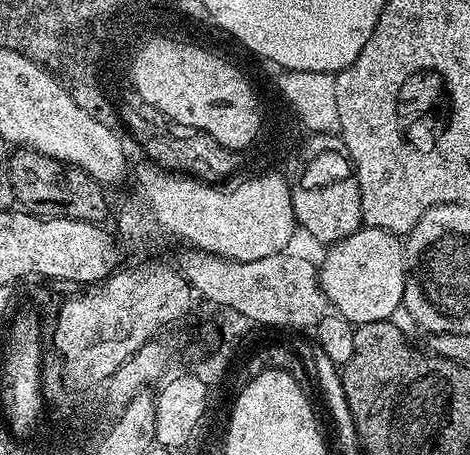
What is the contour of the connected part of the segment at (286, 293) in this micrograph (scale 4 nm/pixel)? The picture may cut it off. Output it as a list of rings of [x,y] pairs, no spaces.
[[[186,250],[182,261],[176,264],[181,279],[202,292],[202,300],[211,304],[234,304],[247,315],[254,316],[262,326],[274,328],[313,329],[320,318],[327,315],[328,303],[318,283],[315,261],[287,259],[272,254],[268,258],[256,258],[252,262],[229,260],[213,256],[211,252]]]

